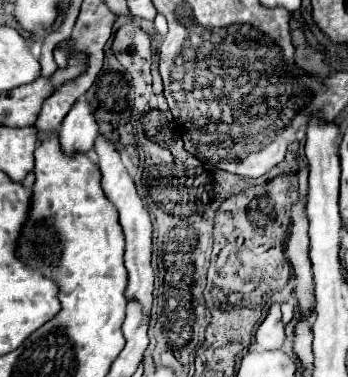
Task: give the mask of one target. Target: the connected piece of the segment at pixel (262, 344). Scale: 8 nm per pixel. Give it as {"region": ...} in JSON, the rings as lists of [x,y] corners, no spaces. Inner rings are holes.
{"region":[[[274,303],[270,307],[268,317],[264,319],[264,323],[258,327],[256,333],[256,345],[260,349],[280,349],[282,343],[286,339],[284,333],[284,323],[282,323],[282,313],[280,313],[280,305]]]}

